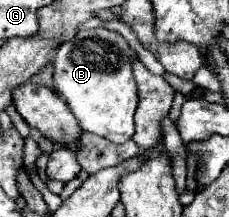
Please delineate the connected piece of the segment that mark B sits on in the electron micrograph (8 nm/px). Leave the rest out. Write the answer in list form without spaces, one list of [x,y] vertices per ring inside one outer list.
[[[108,29],[78,31],[70,41],[56,49],[54,87],[68,103],[84,131],[106,137],[112,143],[124,143],[134,135],[134,111],[138,105],[138,87],[132,73],[132,61],[138,59],[128,41]]]

